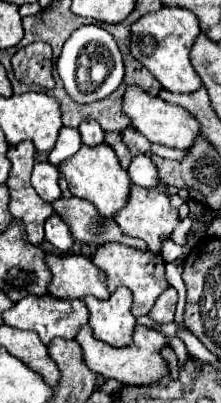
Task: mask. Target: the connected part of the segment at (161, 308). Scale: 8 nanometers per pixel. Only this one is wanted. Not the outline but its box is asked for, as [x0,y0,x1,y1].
[149,286,177,324]

